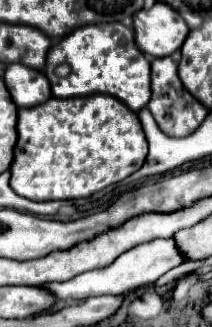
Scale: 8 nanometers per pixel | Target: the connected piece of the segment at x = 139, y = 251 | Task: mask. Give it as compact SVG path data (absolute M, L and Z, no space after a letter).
M152 239L152 241L140 243L140 245L132 247L130 251L122 253L108 267L92 269L92 271L86 271L84 275L78 275L72 281L52 283L52 285L44 285L44 287L50 289L60 301L66 301L66 299L88 299L88 297L96 297L96 295L122 295L122 293L128 293L128 291L132 291L132 289L136 289L140 285L156 283L166 271L178 267L184 261L188 261L188 259L178 249L174 239Z

